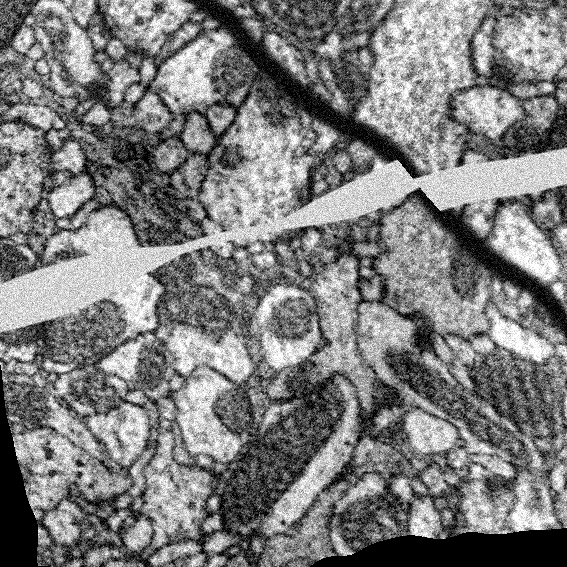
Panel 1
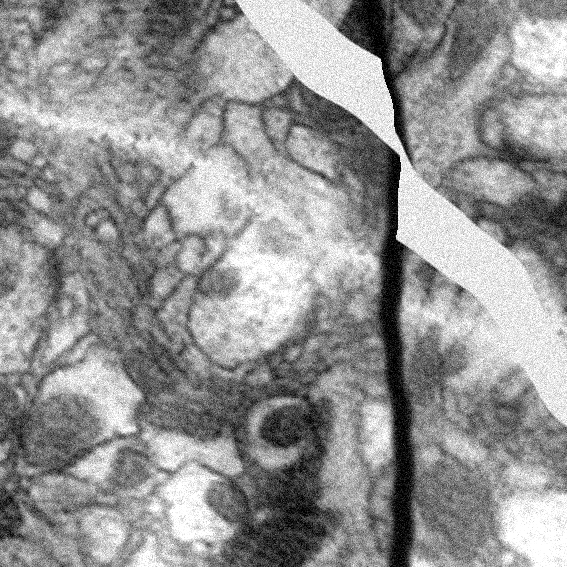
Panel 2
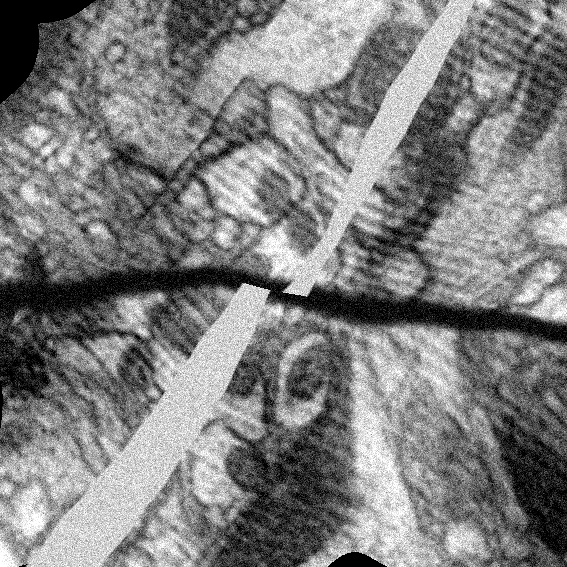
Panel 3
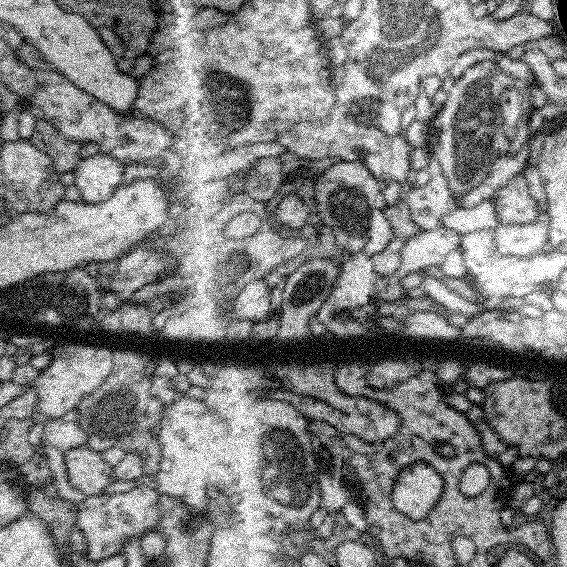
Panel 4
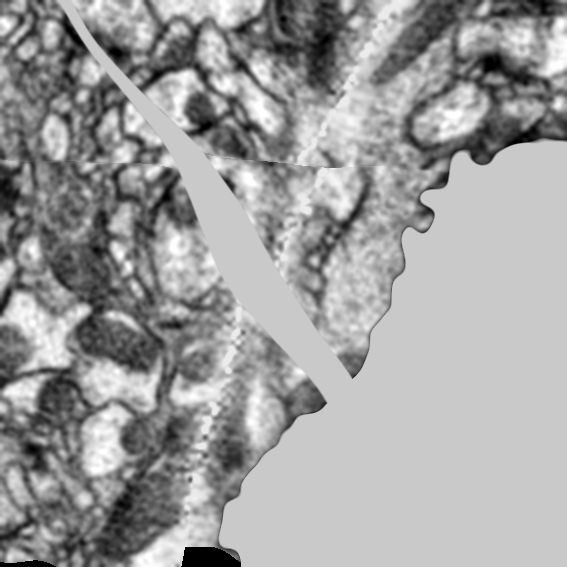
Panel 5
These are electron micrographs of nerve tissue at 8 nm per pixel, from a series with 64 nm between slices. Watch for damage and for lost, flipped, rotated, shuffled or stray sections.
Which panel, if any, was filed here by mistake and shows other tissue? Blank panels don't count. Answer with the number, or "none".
4

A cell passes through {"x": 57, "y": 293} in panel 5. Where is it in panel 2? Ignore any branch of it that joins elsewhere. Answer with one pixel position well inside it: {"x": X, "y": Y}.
{"x": 77, "y": 355}

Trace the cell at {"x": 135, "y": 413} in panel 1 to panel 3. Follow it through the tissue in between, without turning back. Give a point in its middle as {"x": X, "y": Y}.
{"x": 111, "y": 430}

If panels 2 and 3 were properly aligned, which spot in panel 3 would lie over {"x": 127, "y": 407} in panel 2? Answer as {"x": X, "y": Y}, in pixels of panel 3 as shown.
{"x": 149, "y": 308}

